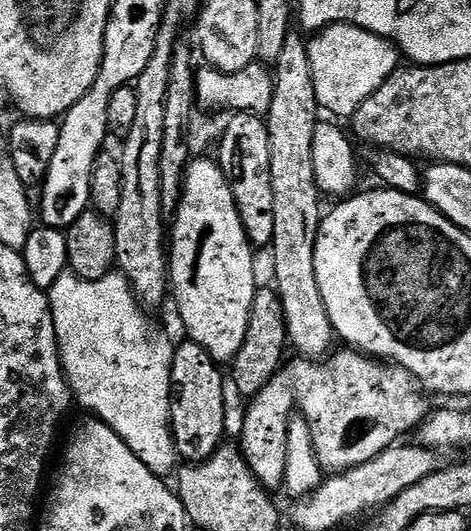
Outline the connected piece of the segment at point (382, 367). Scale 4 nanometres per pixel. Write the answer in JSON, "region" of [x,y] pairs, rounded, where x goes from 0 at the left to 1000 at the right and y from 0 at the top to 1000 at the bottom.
{"region":[[[747,657],[709,659],[696,672],[675,680],[622,672],[599,689],[594,699],[558,725],[546,744],[535,746],[529,776],[512,797],[512,829],[507,840],[524,876],[554,904],[565,921],[594,919],[605,900],[605,870],[609,868],[609,808],[626,770],[652,793],[660,808],[660,831],[669,842],[669,861],[677,868],[684,889],[713,891],[741,887],[747,879],[771,876],[824,842],[845,832],[849,819],[879,814],[898,791],[915,780],[915,765],[902,750],[904,738],[881,719],[866,699],[828,687],[807,676],[794,676],[764,661]]]}

